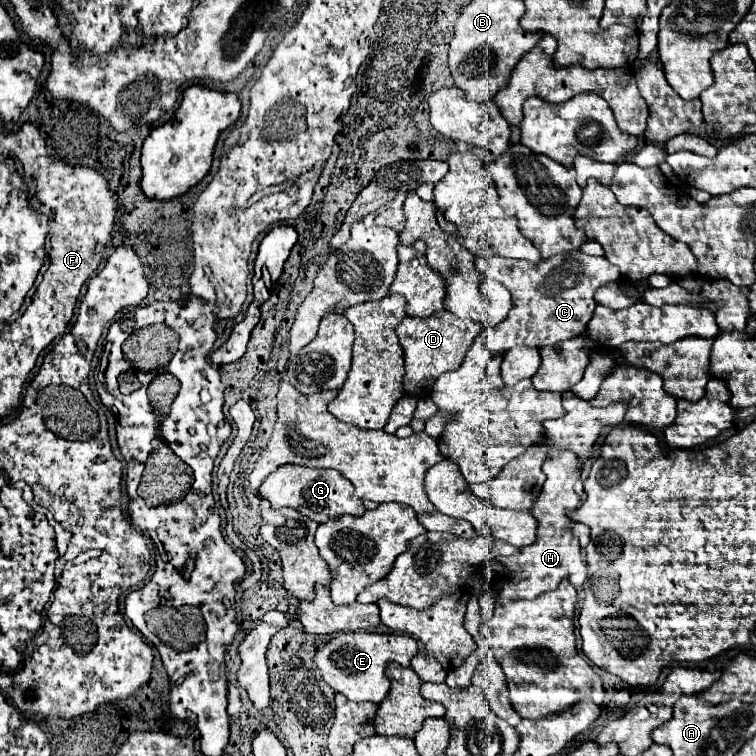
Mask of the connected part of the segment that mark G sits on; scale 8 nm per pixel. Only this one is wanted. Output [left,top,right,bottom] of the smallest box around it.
[258,465,364,523]

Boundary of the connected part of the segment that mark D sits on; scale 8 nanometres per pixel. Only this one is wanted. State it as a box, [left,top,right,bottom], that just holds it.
[396,311,484,399]

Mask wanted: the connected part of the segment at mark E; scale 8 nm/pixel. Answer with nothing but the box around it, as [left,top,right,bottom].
[316,633,418,703]

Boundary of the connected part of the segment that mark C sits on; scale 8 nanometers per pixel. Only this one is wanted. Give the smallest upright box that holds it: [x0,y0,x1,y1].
[478,251,620,353]

